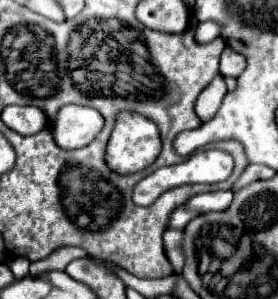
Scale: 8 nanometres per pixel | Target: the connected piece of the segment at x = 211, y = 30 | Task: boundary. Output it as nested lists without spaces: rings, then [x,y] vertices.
[[[213,20],[201,22],[201,24],[197,26],[195,36],[197,36],[197,42],[209,42],[209,40],[221,36],[221,24],[219,24],[219,22],[213,22]]]

